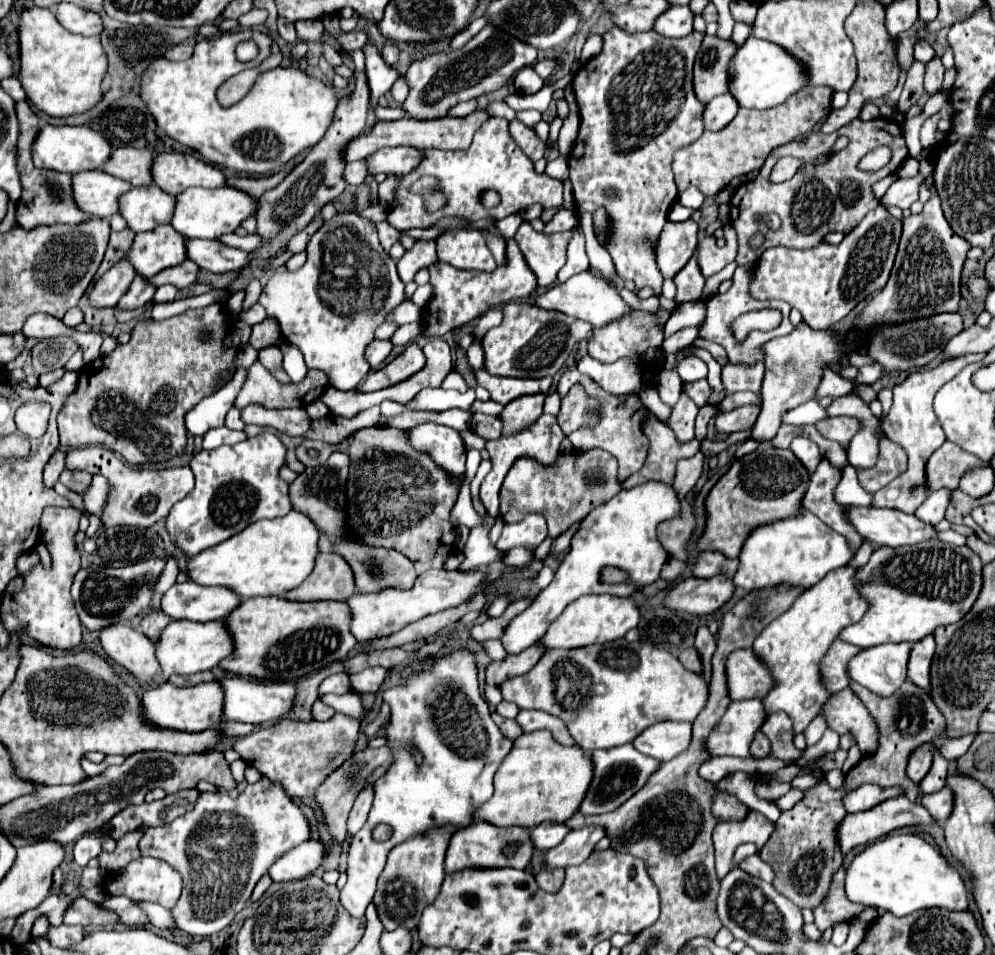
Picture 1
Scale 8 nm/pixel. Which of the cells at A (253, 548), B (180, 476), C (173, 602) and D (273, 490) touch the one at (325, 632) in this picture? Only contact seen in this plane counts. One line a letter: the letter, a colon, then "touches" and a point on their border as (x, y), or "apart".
A: touches (263, 596)
B: apart
C: touches (232, 610)
D: apart

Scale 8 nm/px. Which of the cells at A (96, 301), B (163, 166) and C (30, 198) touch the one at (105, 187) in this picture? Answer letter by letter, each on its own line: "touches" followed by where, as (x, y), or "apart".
A: apart
B: apart
C: touches (73, 199)

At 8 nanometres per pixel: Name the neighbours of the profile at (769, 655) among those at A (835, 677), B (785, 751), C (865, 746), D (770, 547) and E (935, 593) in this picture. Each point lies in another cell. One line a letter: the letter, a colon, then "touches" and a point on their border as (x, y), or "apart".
A: touches (820, 667)
B: touches (788, 717)
C: touches (824, 704)
D: touches (825, 575)
E: touches (863, 598)

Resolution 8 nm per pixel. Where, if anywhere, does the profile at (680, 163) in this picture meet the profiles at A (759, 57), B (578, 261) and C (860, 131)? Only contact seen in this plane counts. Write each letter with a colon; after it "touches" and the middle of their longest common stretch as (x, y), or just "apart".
A: touches (776, 104)
B: apart
C: touches (776, 148)

